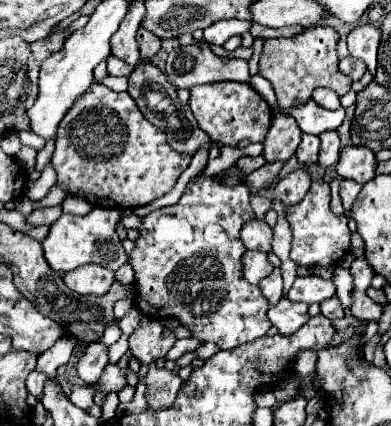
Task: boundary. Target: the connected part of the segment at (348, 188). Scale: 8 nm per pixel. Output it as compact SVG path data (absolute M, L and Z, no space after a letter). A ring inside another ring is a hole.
M340 180L340 198L342 198L342 204L344 204L344 210L348 212L360 192L360 184L352 184L352 180Z

